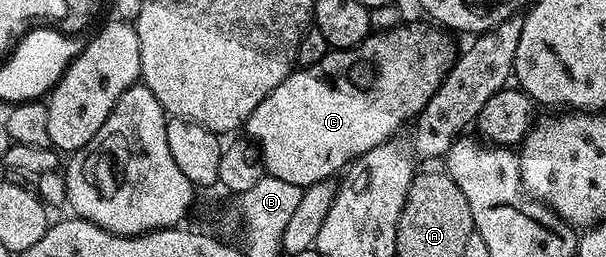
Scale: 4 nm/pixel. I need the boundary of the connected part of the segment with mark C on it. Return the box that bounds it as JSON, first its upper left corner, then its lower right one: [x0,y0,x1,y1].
[246,22,458,190]

